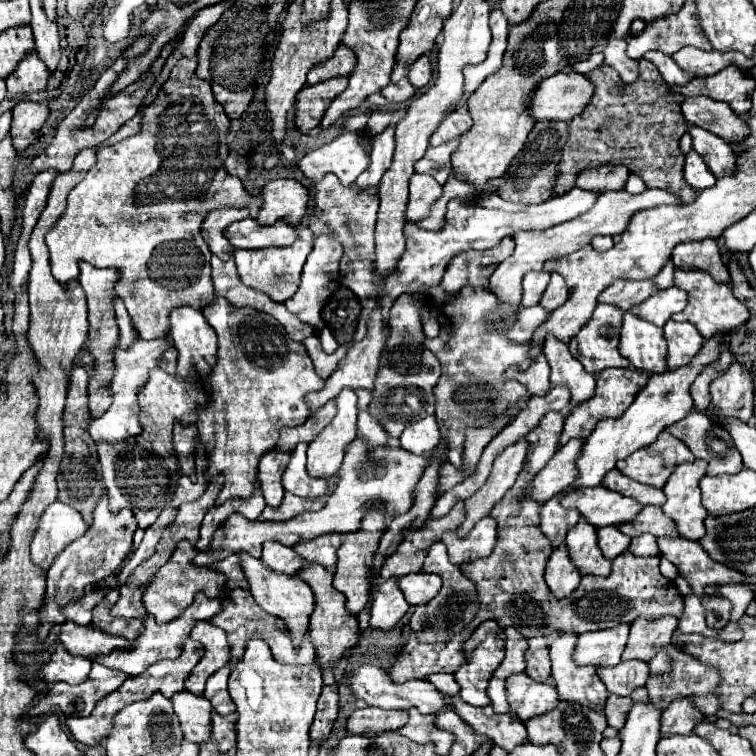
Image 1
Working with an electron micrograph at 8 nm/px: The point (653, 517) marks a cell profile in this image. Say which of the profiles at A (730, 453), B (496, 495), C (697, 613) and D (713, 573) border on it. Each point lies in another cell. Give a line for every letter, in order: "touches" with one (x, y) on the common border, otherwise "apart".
A: apart
B: apart
C: apart
D: touches (668, 536)

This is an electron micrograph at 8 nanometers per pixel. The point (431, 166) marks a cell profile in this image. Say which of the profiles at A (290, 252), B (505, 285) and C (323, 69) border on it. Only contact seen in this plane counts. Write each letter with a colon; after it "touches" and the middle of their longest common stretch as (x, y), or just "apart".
A: apart
B: apart
C: apart

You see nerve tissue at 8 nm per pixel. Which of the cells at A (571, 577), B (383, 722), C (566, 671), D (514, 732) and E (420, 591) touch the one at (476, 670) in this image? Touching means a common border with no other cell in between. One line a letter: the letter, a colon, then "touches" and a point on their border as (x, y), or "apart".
A: apart
B: apart
C: apart
D: touches (470, 703)
E: apart

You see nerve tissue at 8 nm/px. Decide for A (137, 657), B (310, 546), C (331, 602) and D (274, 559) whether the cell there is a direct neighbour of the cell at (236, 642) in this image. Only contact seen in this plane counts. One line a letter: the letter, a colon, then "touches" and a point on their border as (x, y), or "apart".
A: touches (222, 607)
B: apart
C: touches (314, 646)
D: apart

